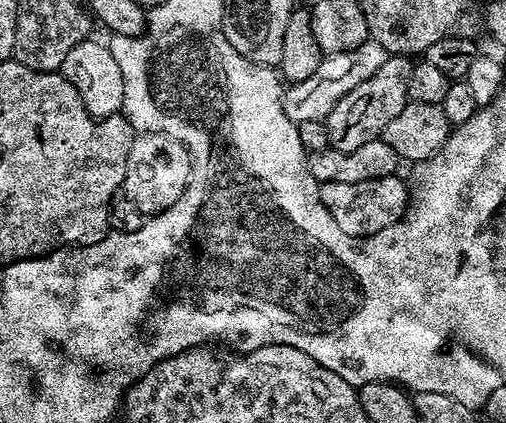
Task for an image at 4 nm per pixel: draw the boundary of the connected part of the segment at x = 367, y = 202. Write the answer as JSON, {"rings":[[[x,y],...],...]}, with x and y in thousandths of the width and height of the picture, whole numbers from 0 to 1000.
{"rings":[[[792,416],[753,418],[751,423],[719,423],[719,433],[664,433],[642,428],[630,440],[634,478],[648,494],[648,508],[664,518],[672,546],[688,546],[698,560],[743,556],[743,546],[759,546],[759,537],[775,537],[802,504],[802,489],[814,473],[812,449],[792,428]]]}

